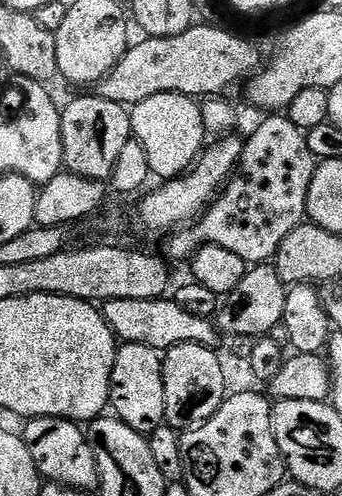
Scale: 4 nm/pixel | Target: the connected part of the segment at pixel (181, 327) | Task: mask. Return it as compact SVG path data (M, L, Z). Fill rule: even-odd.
M175 299L158 300L109 300L102 308L104 320L112 327L117 341L126 344L141 344L157 350L167 350L179 344L201 344L215 349L218 329L209 318L186 314Z

